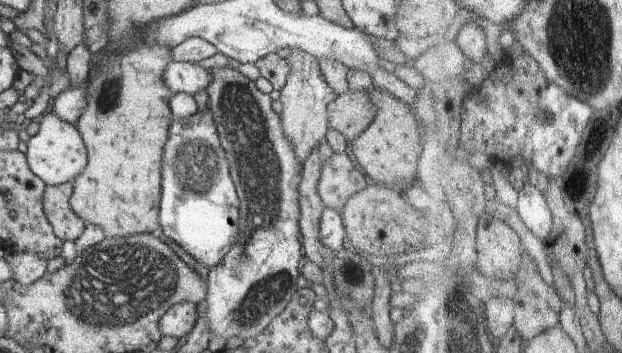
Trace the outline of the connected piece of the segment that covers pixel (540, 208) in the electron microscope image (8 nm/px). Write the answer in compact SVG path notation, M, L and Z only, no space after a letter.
M533 184L526 185L521 193L518 211L527 227L545 243L554 233L556 215L548 203L548 197L542 189Z

